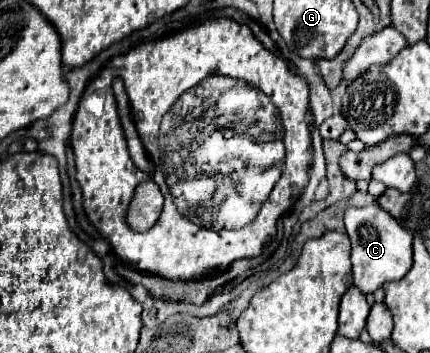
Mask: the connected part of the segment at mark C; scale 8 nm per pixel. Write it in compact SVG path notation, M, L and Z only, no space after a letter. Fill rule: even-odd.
M377 204L365 208L347 208L345 210L345 230L351 240L351 262L355 286L363 292L375 292L387 282L397 282L403 278L413 264L413 236L399 226L389 212L381 210Z

